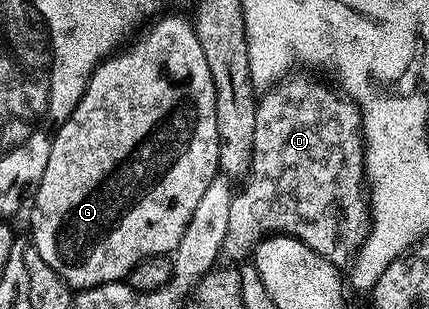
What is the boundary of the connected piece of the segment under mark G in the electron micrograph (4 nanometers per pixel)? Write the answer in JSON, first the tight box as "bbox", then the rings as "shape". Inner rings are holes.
{"bbox":[29,16,219,290],"shape":[[[165,16],[157,20],[130,48],[122,47],[105,57],[97,69],[89,75],[89,82],[75,110],[64,120],[53,134],[53,145],[47,158],[47,170],[43,170],[41,183],[36,185],[33,196],[33,217],[29,224],[33,227],[31,247],[39,250],[39,258],[55,270],[74,290],[98,288],[101,284],[116,284],[124,281],[129,272],[143,258],[164,256],[172,253],[183,238],[183,230],[199,206],[207,186],[219,174],[219,134],[215,126],[215,82],[211,82],[211,70],[207,70],[207,58],[203,58],[203,46],[195,34],[192,23],[181,16]]]}

